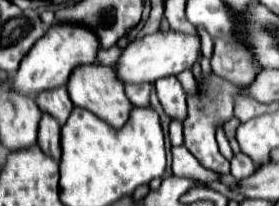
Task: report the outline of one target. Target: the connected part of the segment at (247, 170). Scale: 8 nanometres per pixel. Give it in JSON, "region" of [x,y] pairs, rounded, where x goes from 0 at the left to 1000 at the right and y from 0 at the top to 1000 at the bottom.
{"region":[[[835,748],[835,767],[828,767],[828,845],[835,845],[835,864],[849,864],[849,874],[864,874],[864,864],[885,864],[885,854],[900,854],[914,835],[914,796],[907,796],[907,777],[892,777],[885,767],[885,748]]]}

